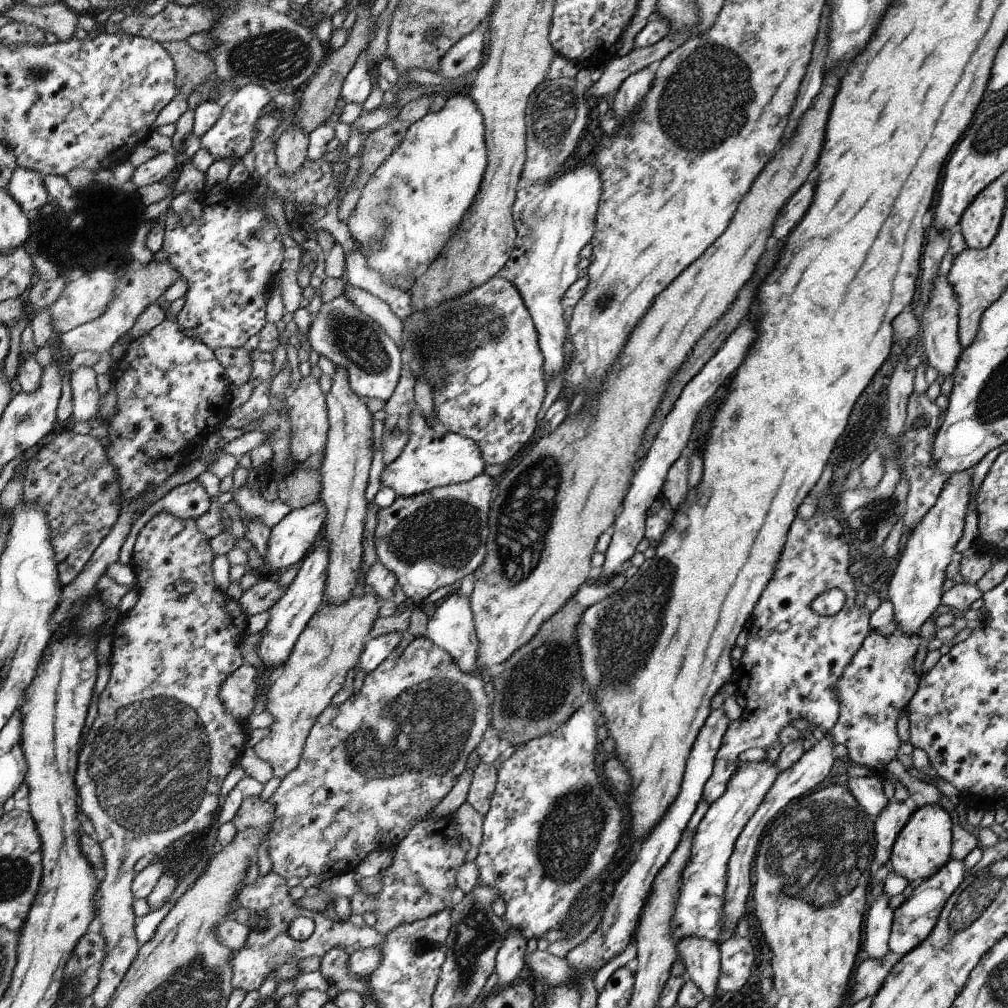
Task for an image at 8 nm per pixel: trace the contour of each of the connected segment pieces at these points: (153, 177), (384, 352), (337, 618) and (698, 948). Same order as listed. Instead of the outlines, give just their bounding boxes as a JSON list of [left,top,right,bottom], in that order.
[[130,152,177,189],[307,296,405,402],[252,592,381,779],[677,936,721,999]]

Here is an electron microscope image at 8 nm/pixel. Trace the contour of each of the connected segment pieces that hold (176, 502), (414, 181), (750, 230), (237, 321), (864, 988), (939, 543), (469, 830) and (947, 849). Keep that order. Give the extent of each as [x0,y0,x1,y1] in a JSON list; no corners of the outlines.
[[118,479,213,565],[347,93,487,290],[469,66,840,669],[163,190,288,349],[847,951,902,1006],[887,469,973,634],[455,801,483,863],[890,803,952,881]]

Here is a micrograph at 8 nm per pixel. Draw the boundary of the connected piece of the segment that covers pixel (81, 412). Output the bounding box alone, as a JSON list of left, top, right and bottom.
[70,367,101,422]

